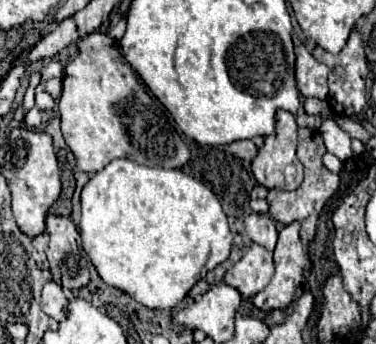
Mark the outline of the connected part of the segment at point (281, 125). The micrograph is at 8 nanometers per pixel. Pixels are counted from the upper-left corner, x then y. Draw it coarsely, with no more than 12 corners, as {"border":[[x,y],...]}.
{"border":[[276,113],[274,139],[258,151],[266,189],[296,189],[294,115]]}

